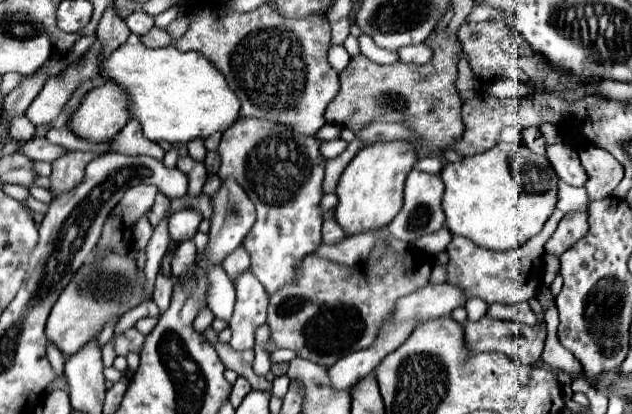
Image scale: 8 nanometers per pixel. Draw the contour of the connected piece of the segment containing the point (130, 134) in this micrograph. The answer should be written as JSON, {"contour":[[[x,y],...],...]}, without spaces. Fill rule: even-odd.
{"contour":[[[129,121],[119,135],[115,135],[115,139],[111,139],[111,149],[109,151],[117,151],[117,153],[123,153],[123,155],[149,155],[149,157],[155,157],[155,159],[163,159],[165,151],[143,137],[141,133],[141,127],[137,121]]]}

